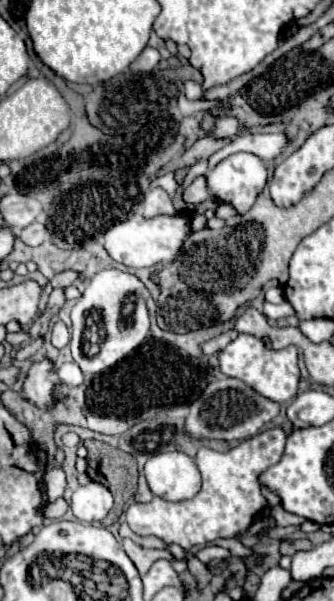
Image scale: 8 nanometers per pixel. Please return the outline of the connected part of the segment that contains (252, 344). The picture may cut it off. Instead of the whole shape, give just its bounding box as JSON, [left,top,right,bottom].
[220,334,300,404]

